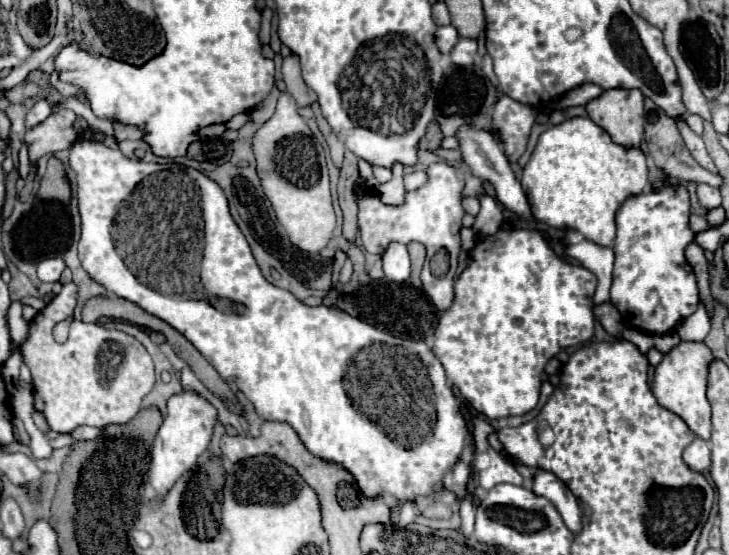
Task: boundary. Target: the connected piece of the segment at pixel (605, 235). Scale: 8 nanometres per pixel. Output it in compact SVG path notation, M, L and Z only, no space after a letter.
M571 118L557 126L551 126L539 136L539 142L523 168L521 176L523 192L529 200L535 220L561 230L575 230L599 246L613 246L615 240L615 212L627 196L647 190L647 160L639 148L623 148L611 140L603 128L591 118Z

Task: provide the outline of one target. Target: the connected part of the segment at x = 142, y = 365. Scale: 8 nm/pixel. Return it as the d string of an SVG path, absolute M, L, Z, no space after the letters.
M33 318L29 322L29 336L21 344L21 354L23 362L29 366L33 374L35 408L41 410L41 414L47 418L51 430L61 434L69 434L71 430L83 424L105 428L107 424L113 422L117 424L129 422L141 410L141 400L151 392L155 384L153 360L145 350L145 346L125 332L107 330L99 324L71 324L67 342L59 344L53 338L53 330L35 330L35 318Z

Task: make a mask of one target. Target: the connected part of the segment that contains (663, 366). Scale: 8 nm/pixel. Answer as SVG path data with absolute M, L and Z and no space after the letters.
M679 342L665 354L663 362L655 368L651 386L651 392L655 394L657 402L663 408L681 416L687 422L687 426L703 440L711 438L711 406L705 396L711 360L711 350L703 342Z

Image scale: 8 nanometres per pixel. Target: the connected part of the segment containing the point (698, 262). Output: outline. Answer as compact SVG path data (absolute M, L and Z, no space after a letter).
M691 242L685 250L687 262L693 266L695 276L697 276L697 284L699 284L699 292L701 292L701 302L707 306L707 312L711 316L713 306L711 306L711 292L709 292L709 268L707 268L707 260L705 260L705 250L701 246L697 246L695 242Z

